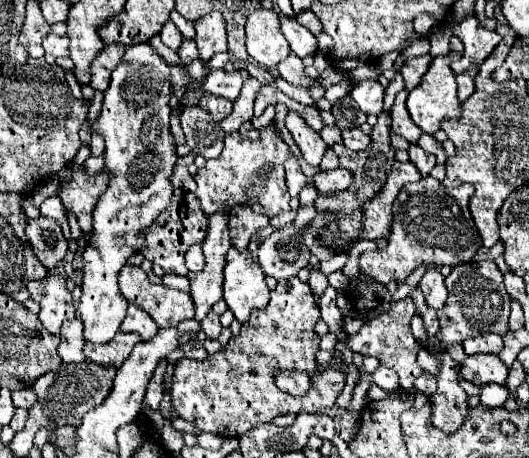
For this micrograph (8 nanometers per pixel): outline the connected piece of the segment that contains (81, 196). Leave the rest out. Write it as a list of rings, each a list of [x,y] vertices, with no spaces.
[[[79,167],[73,171],[73,179],[59,187],[59,197],[65,205],[65,211],[73,211],[79,219],[79,227],[83,231],[83,237],[79,237],[81,247],[87,247],[85,235],[91,233],[91,223],[93,223],[91,213],[101,193],[107,189],[107,183],[109,175],[105,171],[99,173],[97,177],[87,177]]]

